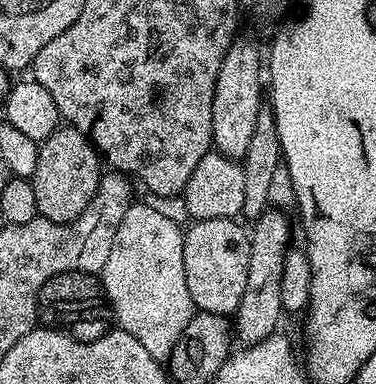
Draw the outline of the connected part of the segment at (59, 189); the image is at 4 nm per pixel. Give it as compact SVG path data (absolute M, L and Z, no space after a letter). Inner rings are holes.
M60 126L47 140L41 141L36 154L36 170L32 177L32 183L36 190L38 215L57 224L73 224L76 218L80 218L80 214L84 214L88 202L96 194L99 180L104 175L103 169L98 169L98 164L100 165L98 149L80 130L69 126Z

